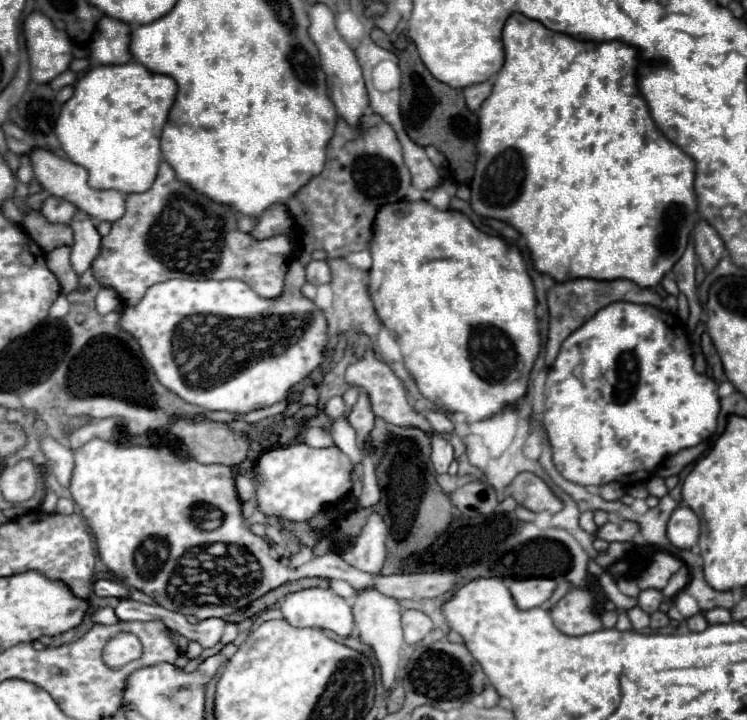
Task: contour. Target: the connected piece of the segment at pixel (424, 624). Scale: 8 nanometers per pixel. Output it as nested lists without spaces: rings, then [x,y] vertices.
[[[405,610],[401,616],[401,622],[403,622],[403,632],[405,632],[407,644],[421,642],[433,630],[433,622],[429,620],[429,616],[419,610]]]

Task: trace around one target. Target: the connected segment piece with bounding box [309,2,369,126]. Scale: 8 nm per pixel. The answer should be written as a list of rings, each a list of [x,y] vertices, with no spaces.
[[[313,4],[309,8],[309,36],[315,42],[317,50],[319,50],[319,58],[321,58],[321,68],[327,76],[327,90],[329,96],[339,112],[341,118],[345,118],[351,126],[357,126],[359,116],[367,112],[369,108],[369,98],[365,92],[365,84],[363,84],[363,74],[359,68],[359,62],[355,58],[355,52],[351,50],[351,46],[345,42],[345,38],[341,38],[341,34],[337,32],[335,26],[335,14],[329,6],[325,4]]]

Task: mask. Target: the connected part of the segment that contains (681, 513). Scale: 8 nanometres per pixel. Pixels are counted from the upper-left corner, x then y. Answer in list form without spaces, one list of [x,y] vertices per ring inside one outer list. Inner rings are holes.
[[[679,506],[675,508],[675,512],[669,518],[667,524],[667,536],[671,540],[673,546],[677,548],[693,548],[697,544],[697,536],[699,536],[699,520],[695,516],[695,512],[687,506]]]

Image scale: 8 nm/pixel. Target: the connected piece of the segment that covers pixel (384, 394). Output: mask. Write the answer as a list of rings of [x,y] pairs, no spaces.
[[[365,352],[365,356],[351,364],[345,372],[345,382],[347,384],[353,384],[353,386],[361,386],[367,394],[369,394],[369,400],[373,404],[373,412],[377,416],[381,416],[383,420],[391,422],[391,424],[415,424],[423,430],[431,430],[429,428],[429,422],[423,418],[423,414],[419,412],[413,412],[411,406],[407,404],[407,398],[405,398],[405,388],[403,388],[403,382],[391,372],[391,368],[385,364],[385,362],[379,362],[373,352]]]

